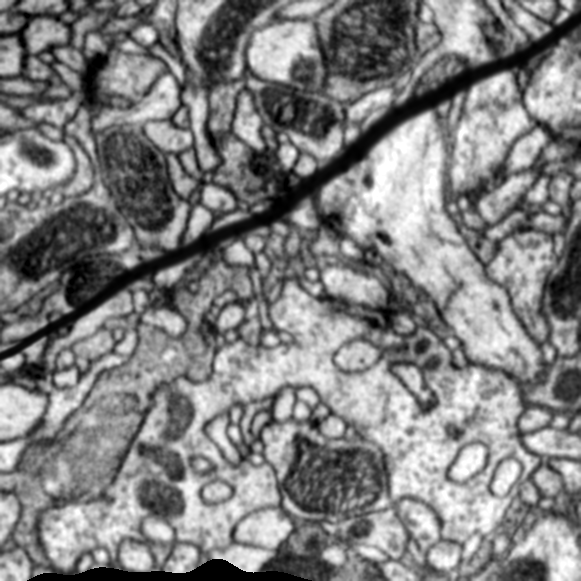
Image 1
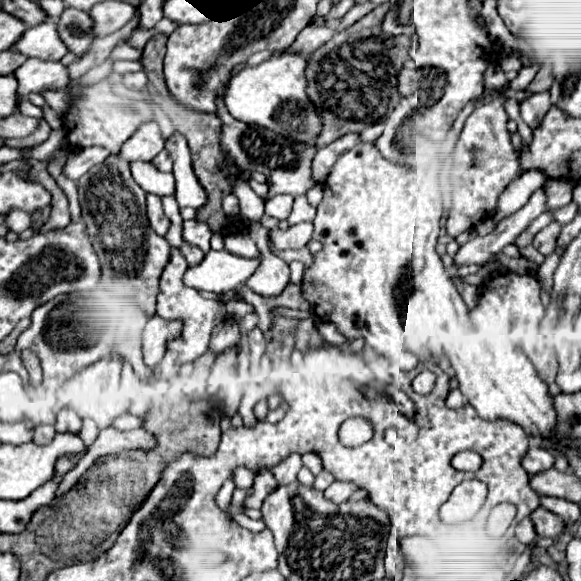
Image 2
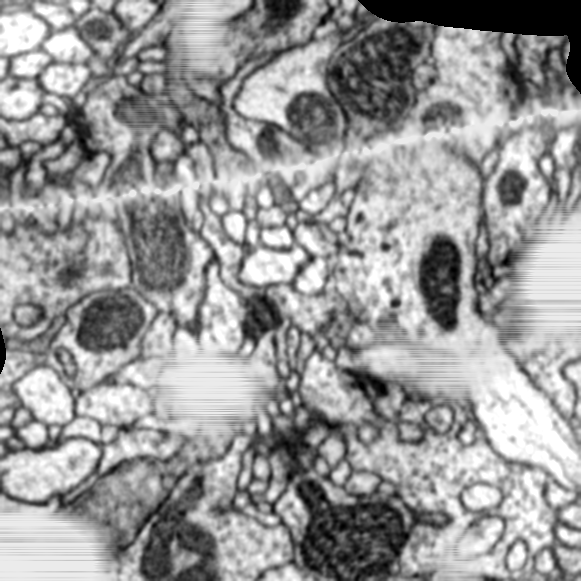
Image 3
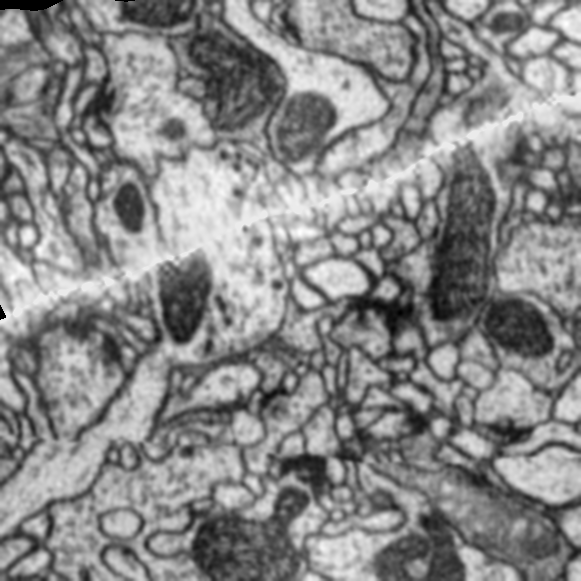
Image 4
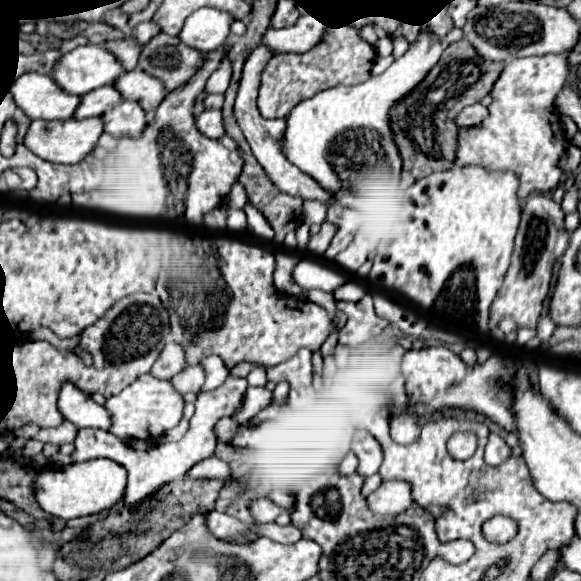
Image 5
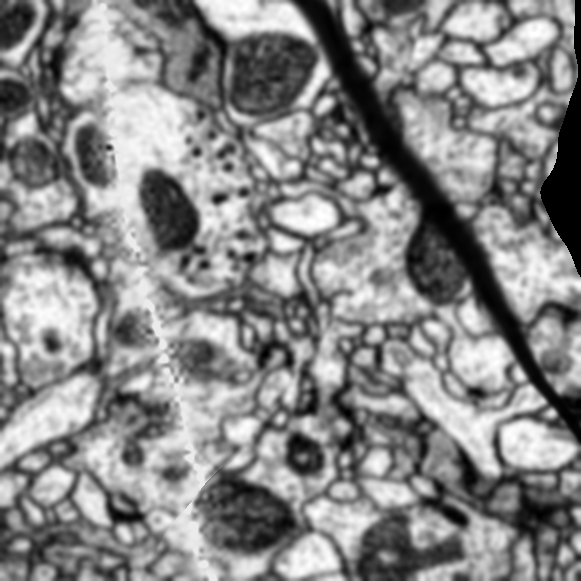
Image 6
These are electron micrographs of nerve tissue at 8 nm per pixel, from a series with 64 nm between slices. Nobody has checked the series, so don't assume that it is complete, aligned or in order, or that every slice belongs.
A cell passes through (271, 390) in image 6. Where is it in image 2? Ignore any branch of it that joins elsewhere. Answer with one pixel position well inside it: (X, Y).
(311, 460)

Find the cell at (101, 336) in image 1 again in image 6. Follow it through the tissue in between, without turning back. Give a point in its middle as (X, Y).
(414, 258)

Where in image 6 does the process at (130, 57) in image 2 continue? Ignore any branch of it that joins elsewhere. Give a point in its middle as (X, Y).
(353, 24)

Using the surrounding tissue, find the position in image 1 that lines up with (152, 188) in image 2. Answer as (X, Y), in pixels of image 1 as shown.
(174, 147)

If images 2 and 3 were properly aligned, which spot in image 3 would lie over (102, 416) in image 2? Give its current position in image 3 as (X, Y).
(115, 419)

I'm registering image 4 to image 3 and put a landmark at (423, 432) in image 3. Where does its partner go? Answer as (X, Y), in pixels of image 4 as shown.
(174, 454)

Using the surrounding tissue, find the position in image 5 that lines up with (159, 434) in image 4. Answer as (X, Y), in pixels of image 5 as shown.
(498, 424)

